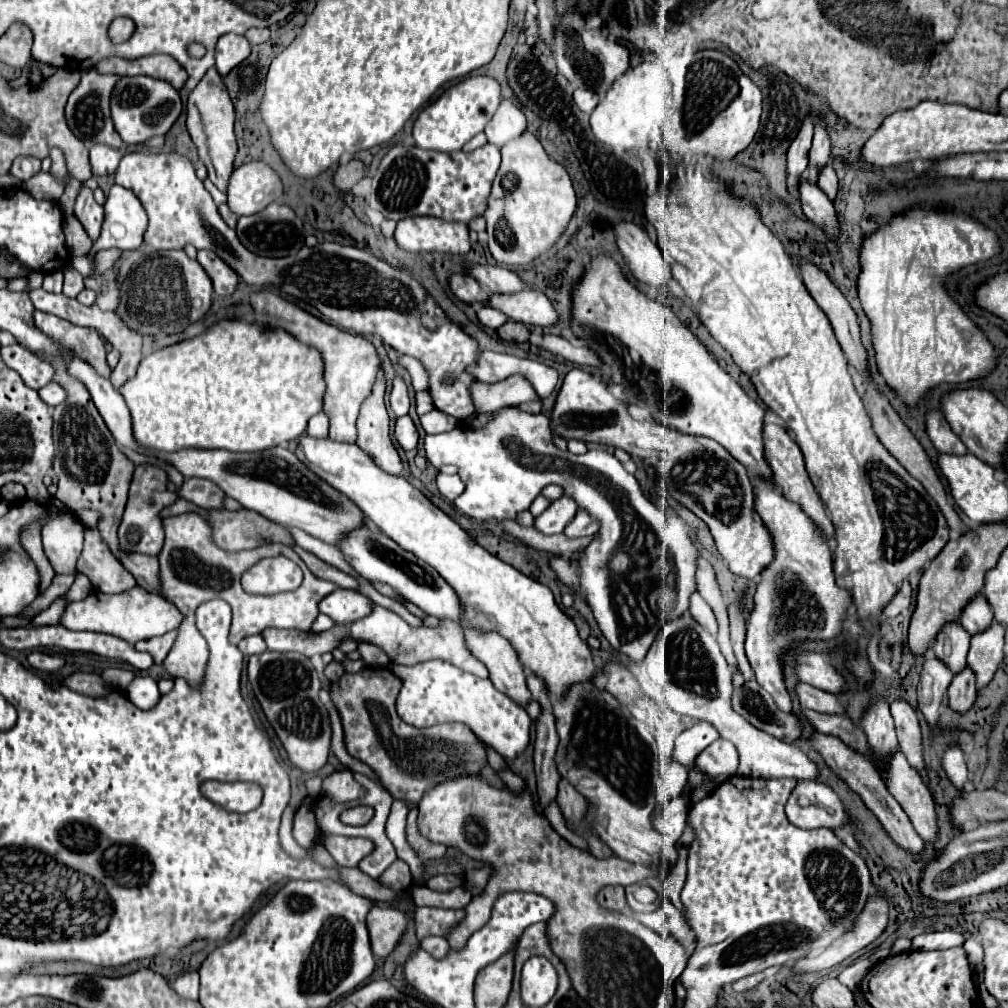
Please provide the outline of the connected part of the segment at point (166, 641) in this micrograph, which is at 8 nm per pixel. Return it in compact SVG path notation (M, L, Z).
M178 629L162 635L162 637L152 637L152 639L146 639L146 641L138 641L134 647L138 651L148 651L152 657L154 657L154 663L160 665L164 661L164 657L168 655L168 651L172 649L174 641L176 641L176 635L178 635Z

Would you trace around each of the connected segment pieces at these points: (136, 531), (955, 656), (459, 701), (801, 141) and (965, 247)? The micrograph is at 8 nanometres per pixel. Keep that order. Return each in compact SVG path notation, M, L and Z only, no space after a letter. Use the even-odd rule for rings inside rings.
M138 465L134 471L134 479L130 483L130 497L126 503L126 511L124 511L124 519L120 525L122 531L122 543L126 547L132 547L134 553L144 553L144 555L152 555L156 557L162 551L162 543L164 543L164 529L162 529L162 521L158 517L158 513L166 507L172 505L176 501L176 493L170 493L166 489L166 473L154 465Z
M960 621L944 623L932 645L934 655L942 659L952 673L958 673L966 665L966 653L970 647L970 635L966 635L966 629L960 625Z
M438 659L416 665L394 665L392 669L402 681L396 711L405 723L425 728L444 721L460 721L504 759L516 759L526 751L532 719L518 703L498 691L490 679L480 679Z
M806 117L798 137L792 141L792 145L788 149L788 155L786 155L786 183L788 183L788 193L790 195L798 193L800 179L806 171L808 151L810 151L810 143L812 143L812 129L814 129L814 123L812 123L810 117Z
M928 205L926 207L920 207L920 209L914 209L914 211L908 211L904 217L896 217L894 221L890 221L890 225L878 229L874 235L870 235L868 239L864 239L866 243L862 245L862 253L860 253L860 263L862 263L862 271L860 271L860 277L858 277L858 297L860 297L860 303L862 303L862 309L864 313L868 315L870 323L872 323L872 343L874 343L874 349L876 349L876 363L878 363L878 369L882 373L882 377L886 379L886 383L896 389L904 403L906 405L916 405L916 401L920 399L920 395L924 391L928 391L930 387L934 385L940 385L940 383L964 383L964 381L970 381L970 379L978 379L978 377L984 377L992 371L994 367L994 349L990 345L990 341L984 337L984 333L962 313L962 309L946 295L944 287L942 287L942 281L948 273L964 267L964 265L970 265L970 263L978 263L978 261L984 261L984 259L990 259L996 255L998 251L998 239L996 235L982 227L980 223L964 217L964 215L952 215L952 213L936 213L932 211Z

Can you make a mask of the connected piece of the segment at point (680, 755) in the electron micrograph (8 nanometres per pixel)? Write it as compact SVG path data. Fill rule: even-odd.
M698 721L694 727L682 731L676 739L674 759L680 763L692 763L698 751L718 739L718 729L708 721Z

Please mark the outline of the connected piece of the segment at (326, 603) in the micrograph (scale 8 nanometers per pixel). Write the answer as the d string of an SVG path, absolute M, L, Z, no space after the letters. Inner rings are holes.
M336 589L320 601L320 613L332 617L340 625L366 617L370 613L370 599L352 589Z

